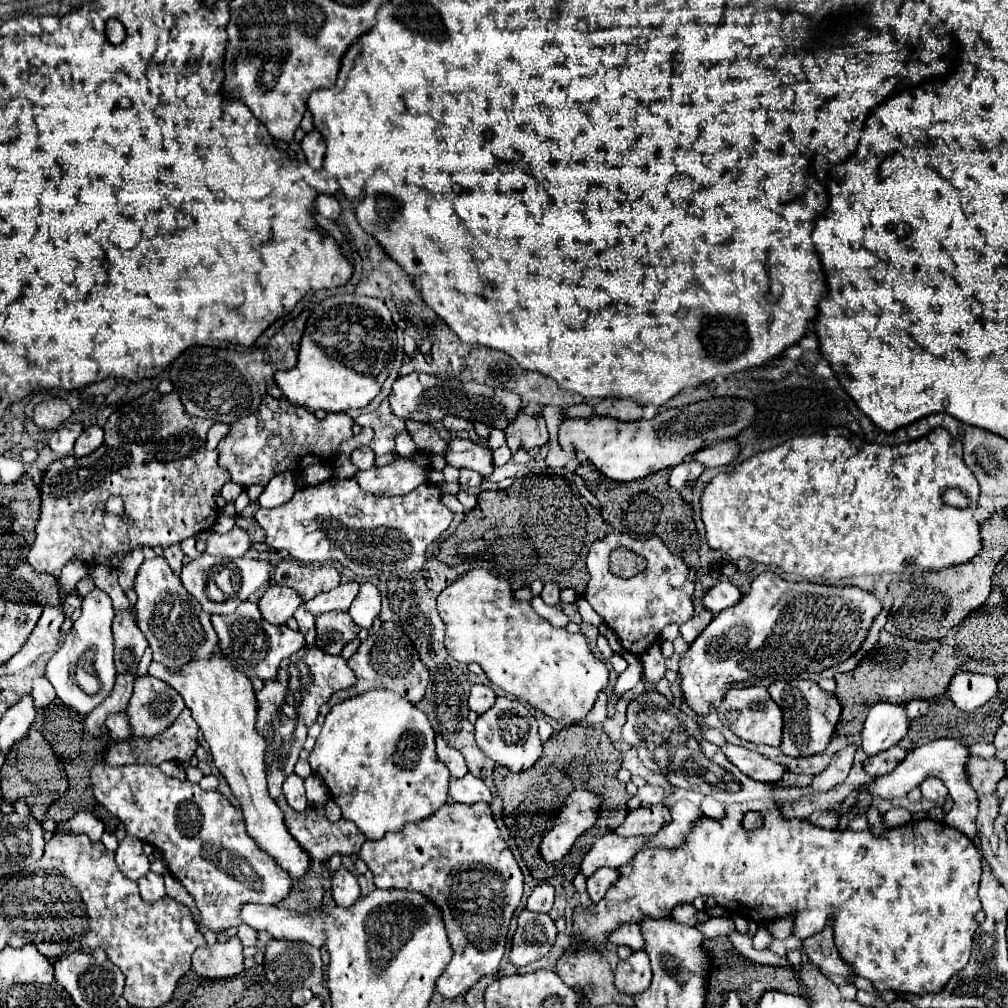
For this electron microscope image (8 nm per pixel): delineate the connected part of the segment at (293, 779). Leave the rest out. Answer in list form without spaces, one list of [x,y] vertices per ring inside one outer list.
[[[289,774],[285,778],[283,794],[285,794],[285,798],[293,810],[303,812],[307,808],[307,798],[303,794],[303,778],[299,778],[297,774]]]

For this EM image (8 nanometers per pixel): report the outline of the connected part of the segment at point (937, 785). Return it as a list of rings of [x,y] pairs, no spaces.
[[[927,778],[919,788],[921,788],[921,794],[927,800],[933,800],[933,802],[947,796],[947,788],[945,788],[945,784],[939,778]]]

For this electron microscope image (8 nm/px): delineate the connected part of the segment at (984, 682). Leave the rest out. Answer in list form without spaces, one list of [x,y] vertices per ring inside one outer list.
[[[957,672],[947,688],[947,696],[955,702],[959,710],[973,712],[997,694],[997,680],[985,674]]]

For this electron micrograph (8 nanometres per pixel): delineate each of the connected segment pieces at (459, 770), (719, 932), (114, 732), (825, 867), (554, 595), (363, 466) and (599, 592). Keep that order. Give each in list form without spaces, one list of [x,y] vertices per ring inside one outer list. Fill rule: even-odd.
[[[441,734],[435,736],[435,744],[437,744],[437,756],[449,768],[451,776],[463,778],[467,774],[467,764],[465,764],[463,754],[459,754],[455,748],[447,746],[447,742],[441,738]]]
[[[711,916],[707,922],[695,926],[705,938],[719,938],[719,936],[729,936],[731,932],[735,932],[735,924],[731,916],[723,916],[723,918],[715,918]]]
[[[125,712],[121,714],[115,714],[107,720],[107,728],[109,728],[109,740],[115,742],[115,740],[125,740],[129,738],[129,728],[127,728],[127,718],[125,718]]]
[[[753,800],[753,802],[747,802],[747,810],[759,810],[763,812],[763,826],[757,830],[757,832],[745,832],[741,828],[741,820],[743,820],[743,808],[745,806],[733,806],[733,810],[727,812],[727,816],[723,820],[713,820],[713,818],[703,818],[697,822],[695,830],[691,832],[691,836],[687,838],[687,842],[677,848],[677,850],[641,850],[635,860],[631,860],[631,864],[627,866],[621,866],[619,872],[619,880],[607,890],[605,898],[597,904],[591,904],[591,906],[577,906],[575,912],[573,912],[573,930],[571,930],[571,938],[573,938],[573,946],[567,948],[563,954],[575,954],[579,950],[587,950],[587,948],[593,948],[589,946],[591,942],[595,942],[597,946],[599,944],[605,944],[609,942],[609,936],[611,936],[611,930],[623,926],[623,924],[631,924],[631,922],[641,922],[643,918],[665,918],[671,914],[671,910],[677,906],[677,904],[685,904],[685,902],[693,902],[695,898],[703,898],[703,896],[709,896],[709,898],[715,898],[715,902],[719,906],[723,906],[725,910],[729,912],[739,912],[739,914],[747,914],[751,916],[753,912],[753,918],[755,922],[765,922],[765,920],[775,920],[775,918],[785,918],[785,916],[795,916],[795,930],[793,934],[801,940],[813,936],[815,932],[821,932],[825,928],[825,924],[829,920],[833,920],[833,932],[835,932],[835,946],[841,954],[841,958],[851,964],[855,968],[855,972],[863,978],[869,978],[873,982],[873,986],[877,990],[895,990],[895,992],[913,992],[913,994],[927,994],[927,992],[939,992],[947,980],[957,974],[959,970],[963,970],[969,962],[969,954],[971,954],[971,940],[973,940],[973,934],[977,930],[977,922],[975,922],[975,914],[981,910],[981,902],[979,902],[979,896],[977,896],[977,890],[979,890],[979,878],[981,878],[981,852],[979,848],[973,846],[973,842],[963,836],[961,832],[941,824],[941,822],[935,822],[935,820],[911,820],[899,828],[891,828],[887,830],[883,836],[875,838],[871,832],[853,832],[853,830],[825,830],[825,828],[819,828],[807,820],[785,820],[781,816],[781,810],[773,804],[773,802],[767,802],[767,800]]]
[[[545,584],[541,590],[541,598],[545,604],[557,606],[559,604],[559,586],[557,584]]]
[[[361,446],[361,448],[353,450],[351,462],[353,462],[359,470],[371,470],[371,468],[375,468],[375,452],[373,452],[369,446]]]
[[[611,532],[605,538],[595,540],[589,548],[589,574],[591,580],[585,590],[585,598],[593,610],[603,616],[605,624],[617,632],[627,652],[641,656],[651,644],[655,644],[667,624],[683,624],[691,616],[693,582],[689,580],[689,568],[681,558],[673,556],[657,536],[649,540],[637,540],[623,532]],[[619,546],[641,554],[647,560],[647,568],[633,578],[615,578],[609,572],[609,552]]]

